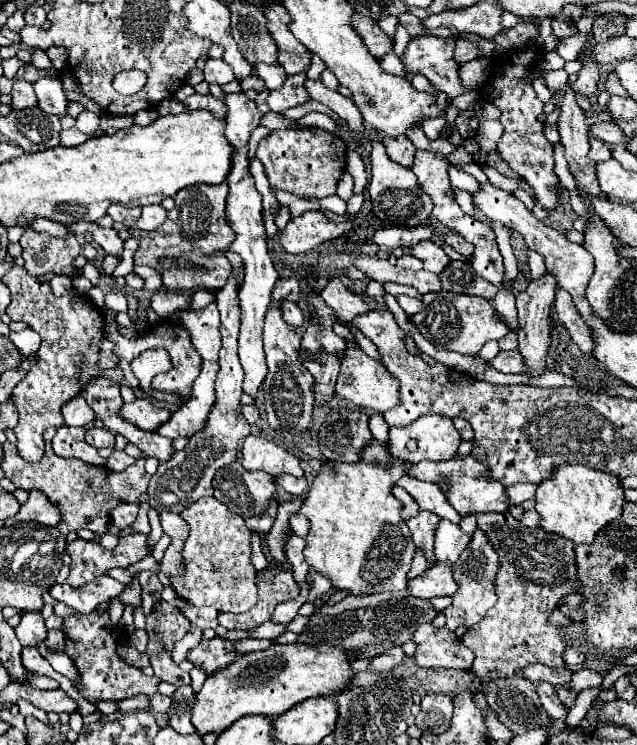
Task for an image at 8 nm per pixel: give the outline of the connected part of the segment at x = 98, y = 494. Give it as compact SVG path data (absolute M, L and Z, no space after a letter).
M47 428L43 432L45 440L45 454L39 462L31 464L19 456L19 450L15 444L5 442L3 452L5 458L1 462L1 468L5 476L15 484L15 488L23 490L41 490L51 504L61 508L61 522L57 524L57 530L61 534L77 532L81 528L91 530L95 536L103 536L109 532L111 524L111 512L117 508L119 502L137 502L139 496L147 490L149 484L149 474L145 472L145 460L147 456L141 454L133 466L129 466L123 472L113 472L105 466L91 466L83 464L83 460L75 458L61 458L51 450L51 440L53 440L55 428Z

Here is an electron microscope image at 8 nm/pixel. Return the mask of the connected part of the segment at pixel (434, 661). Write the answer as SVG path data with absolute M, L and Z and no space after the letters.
M433 624L419 626L413 640L417 644L415 662L421 668L469 670L473 664L473 652L447 628L439 630Z

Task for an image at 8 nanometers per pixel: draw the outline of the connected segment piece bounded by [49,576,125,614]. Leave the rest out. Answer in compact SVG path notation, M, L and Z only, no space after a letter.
M101 576L99 580L93 580L91 584L85 584L83 588L71 588L69 584L53 584L49 588L49 594L57 602L65 602L77 612L93 612L99 604L105 604L109 598L119 596L123 592L125 584L119 580L113 580L111 576Z

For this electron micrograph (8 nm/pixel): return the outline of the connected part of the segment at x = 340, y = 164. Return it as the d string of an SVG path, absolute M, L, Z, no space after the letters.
M299 127L273 130L257 148L257 160L263 164L271 188L281 188L295 196L325 198L337 192L337 182L345 172L345 142L320 128Z

